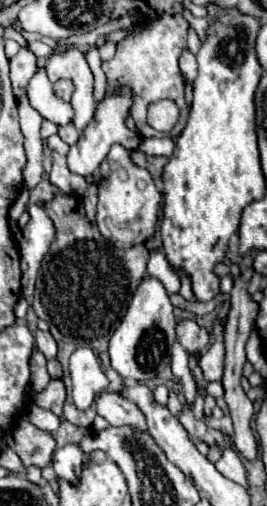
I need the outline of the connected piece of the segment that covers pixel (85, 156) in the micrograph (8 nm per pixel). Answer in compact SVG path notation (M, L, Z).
M123 88L125 94L121 96L105 96L105 100L97 106L95 110L95 116L91 120L91 124L83 130L81 138L69 148L69 154L67 154L67 166L69 166L69 172L71 174L79 174L79 176L91 176L99 170L99 164L103 162L103 158L107 156L109 148L113 144L123 144L125 148L139 148L139 134L131 132L127 126L125 126L125 116L129 114L129 108L131 108L131 94L127 88Z

